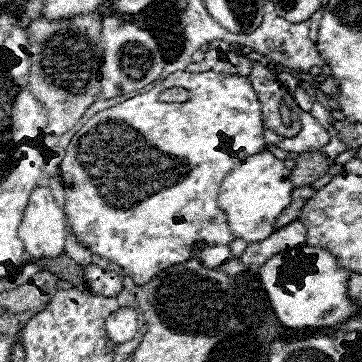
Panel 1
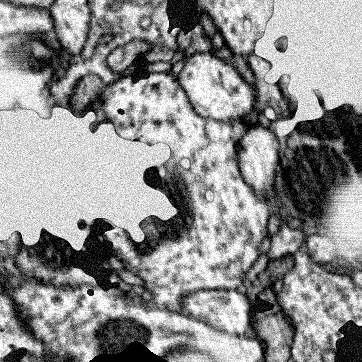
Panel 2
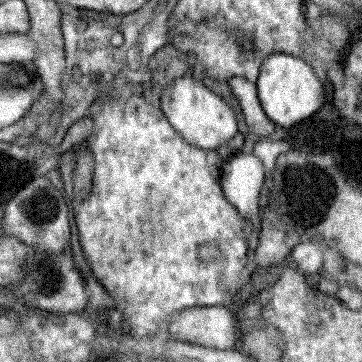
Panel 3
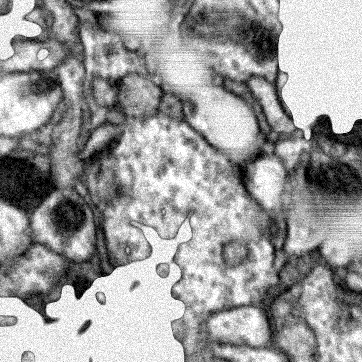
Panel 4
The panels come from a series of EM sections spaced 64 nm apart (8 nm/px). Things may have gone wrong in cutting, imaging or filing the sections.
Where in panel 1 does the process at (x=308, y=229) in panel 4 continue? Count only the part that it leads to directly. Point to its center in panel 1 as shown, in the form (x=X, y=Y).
(x=107, y=284)

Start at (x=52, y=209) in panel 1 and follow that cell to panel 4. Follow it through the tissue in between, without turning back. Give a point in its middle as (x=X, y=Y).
(x=235, y=326)

